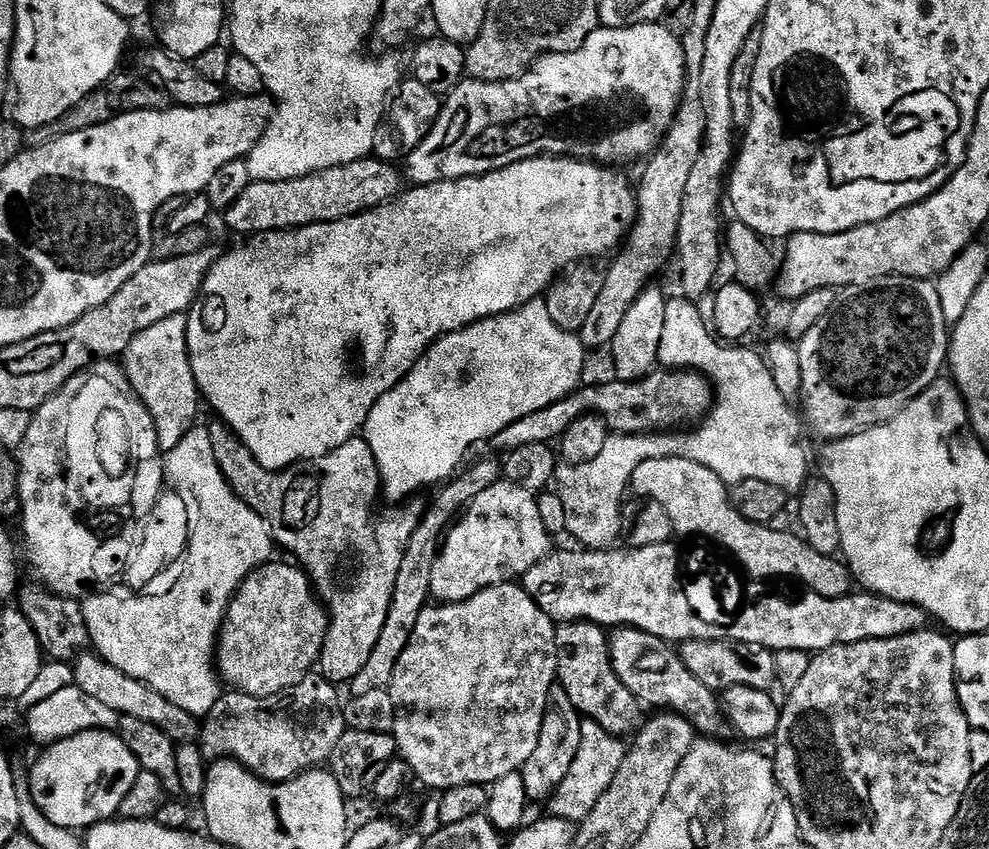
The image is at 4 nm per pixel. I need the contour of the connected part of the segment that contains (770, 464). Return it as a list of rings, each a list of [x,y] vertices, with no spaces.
[[[677,294],[676,297],[673,295],[671,297],[671,299],[669,299],[668,305],[666,306],[666,323],[664,324],[664,327],[662,329],[662,342],[658,346],[658,361],[662,362],[663,367],[665,369],[668,369],[668,370],[691,370],[694,372],[699,372],[701,376],[707,378],[710,381],[710,383],[714,389],[714,403],[713,403],[708,415],[705,416],[703,420],[699,421],[697,428],[700,428],[700,429],[698,429],[697,432],[688,432],[688,431],[692,431],[692,430],[664,430],[664,431],[661,431],[659,434],[641,434],[639,436],[626,436],[623,434],[612,434],[612,435],[609,435],[608,441],[606,442],[606,447],[604,447],[602,449],[602,454],[598,454],[598,458],[594,458],[588,464],[569,464],[567,462],[564,462],[564,463],[561,463],[559,465],[559,467],[557,467],[557,469],[556,469],[556,479],[555,479],[554,488],[555,488],[555,491],[559,492],[560,497],[562,498],[562,506],[566,510],[566,526],[568,527],[567,535],[569,537],[573,536],[573,538],[576,539],[578,543],[580,543],[577,545],[583,546],[585,549],[588,549],[588,550],[604,550],[604,549],[607,549],[609,546],[615,545],[617,543],[618,537],[620,535],[620,510],[621,510],[621,507],[625,503],[625,500],[626,500],[626,495],[624,496],[624,491],[626,493],[629,491],[630,481],[631,481],[632,475],[634,474],[634,470],[638,470],[638,466],[642,466],[642,462],[650,462],[650,458],[670,458],[671,456],[677,456],[678,458],[686,458],[687,460],[693,460],[694,462],[698,462],[698,466],[706,466],[706,470],[714,470],[714,474],[718,474],[721,478],[724,479],[724,483],[729,485],[729,486],[737,484],[738,482],[746,482],[747,480],[757,480],[758,482],[770,482],[774,486],[778,486],[779,488],[781,488],[783,492],[786,492],[789,494],[799,493],[800,489],[803,488],[804,485],[807,484],[809,479],[810,479],[810,473],[808,473],[808,456],[806,453],[804,453],[803,446],[800,445],[800,428],[801,428],[801,432],[802,432],[801,421],[798,419],[797,413],[796,413],[796,416],[794,413],[792,413],[793,405],[791,403],[789,403],[789,401],[784,400],[782,398],[782,394],[778,390],[778,386],[776,385],[776,383],[774,383],[774,378],[772,377],[772,372],[768,369],[767,359],[765,359],[765,357],[763,355],[761,355],[761,353],[759,356],[759,354],[756,353],[755,350],[752,348],[740,348],[740,347],[744,347],[744,346],[729,346],[727,343],[721,342],[719,339],[717,339],[717,337],[714,335],[713,329],[710,327],[709,321],[706,319],[706,316],[705,316],[706,321],[704,321],[704,316],[702,313],[700,313],[700,308],[696,304],[699,304],[699,303],[697,303],[697,301],[695,299],[689,298],[683,294]]]

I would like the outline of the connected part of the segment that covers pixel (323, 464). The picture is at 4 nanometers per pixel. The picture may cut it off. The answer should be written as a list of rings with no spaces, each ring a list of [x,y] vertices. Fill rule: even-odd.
[[[223,422],[209,423],[207,425],[210,434],[210,450],[214,450],[214,462],[218,462],[218,466],[222,470],[222,474],[226,478],[228,485],[234,490],[234,494],[238,494],[238,498],[242,498],[242,502],[246,502],[246,506],[250,506],[257,514],[264,517],[268,524],[268,529],[272,532],[272,539],[277,545],[280,544],[289,552],[291,559],[295,561],[299,567],[303,568],[308,574],[308,579],[312,582],[312,587],[320,601],[324,605],[328,613],[328,633],[324,639],[324,645],[320,651],[318,661],[319,675],[323,676],[331,684],[337,686],[347,685],[358,674],[358,670],[362,670],[362,666],[366,666],[366,662],[370,658],[374,645],[378,642],[378,634],[382,634],[382,626],[386,626],[386,614],[390,614],[390,598],[394,594],[394,582],[398,582],[398,570],[402,567],[402,554],[406,554],[406,546],[410,546],[410,534],[414,534],[414,530],[418,526],[422,515],[421,505],[408,502],[403,506],[392,506],[389,512],[376,512],[376,499],[379,501],[382,496],[380,487],[380,475],[378,474],[378,466],[374,462],[374,454],[370,450],[370,446],[363,438],[353,438],[342,442],[342,446],[338,446],[338,450],[334,450],[330,454],[326,454],[322,458],[314,458],[313,460],[304,460],[301,464],[291,464],[289,468],[283,472],[271,472],[266,470],[254,458],[254,454],[250,454],[250,450],[246,450],[246,446],[242,443],[231,428]]]

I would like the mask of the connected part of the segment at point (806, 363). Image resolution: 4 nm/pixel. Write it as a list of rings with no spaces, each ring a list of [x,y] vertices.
[[[887,276],[886,278],[878,278],[874,282],[866,282],[862,286],[847,286],[837,295],[834,306],[830,306],[830,310],[818,321],[814,322],[813,328],[802,337],[798,342],[800,350],[800,361],[802,362],[802,405],[804,404],[804,416],[802,412],[802,420],[808,428],[816,436],[821,436],[821,441],[827,442],[829,440],[841,440],[847,436],[853,436],[859,432],[864,432],[868,428],[873,428],[879,424],[884,424],[890,418],[894,418],[900,411],[906,407],[914,398],[918,398],[918,394],[922,394],[922,390],[926,390],[934,381],[941,379],[943,370],[946,368],[946,361],[948,358],[948,350],[950,347],[950,325],[946,322],[946,318],[942,318],[942,302],[938,298],[938,290],[932,280],[919,280],[918,278],[906,278],[905,276]]]

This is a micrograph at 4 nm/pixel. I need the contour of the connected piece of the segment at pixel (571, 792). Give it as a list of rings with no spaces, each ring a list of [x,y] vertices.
[[[581,719],[582,742],[578,742],[578,754],[574,754],[574,762],[570,766],[570,774],[562,778],[562,786],[546,801],[546,812],[549,816],[557,816],[563,820],[579,822],[588,817],[590,810],[598,806],[598,798],[610,790],[610,782],[614,782],[614,774],[618,774],[618,766],[622,766],[622,758],[626,744],[621,737],[612,736],[598,722]]]

